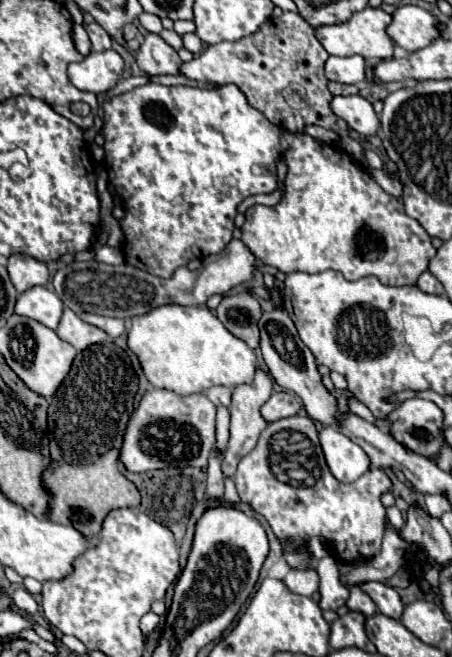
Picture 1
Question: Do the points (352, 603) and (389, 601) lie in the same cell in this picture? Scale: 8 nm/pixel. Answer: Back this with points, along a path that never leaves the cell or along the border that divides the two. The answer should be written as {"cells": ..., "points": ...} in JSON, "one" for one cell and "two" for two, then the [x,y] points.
{"cells":"two","points":[[358,585],[361,587],[361,590],[364,591],[366,595],[369,595],[370,599],[374,601],[376,607],[378,607],[378,612]]}

